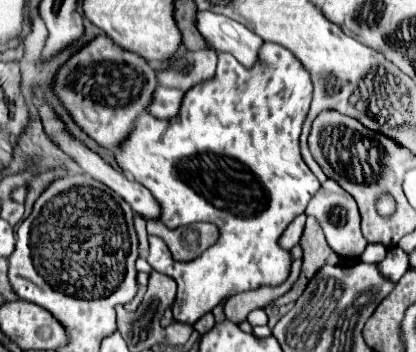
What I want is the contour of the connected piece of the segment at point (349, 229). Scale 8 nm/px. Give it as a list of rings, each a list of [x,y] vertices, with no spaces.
[[[326,180],[322,184],[322,188],[316,192],[316,196],[310,200],[308,208],[306,208],[306,214],[312,214],[314,218],[318,218],[318,222],[322,224],[324,228],[324,234],[326,234],[326,240],[330,244],[330,248],[338,254],[338,256],[344,258],[356,258],[359,257],[364,248],[366,248],[366,238],[362,236],[362,230],[360,230],[360,212],[358,212],[358,204],[356,200],[344,192],[344,188],[340,188],[340,184],[336,184],[334,180]]]

